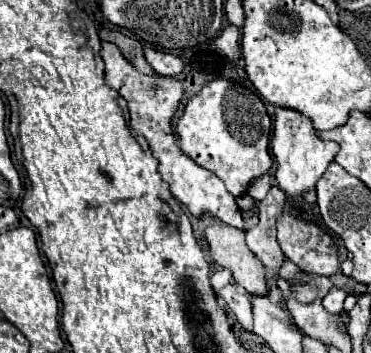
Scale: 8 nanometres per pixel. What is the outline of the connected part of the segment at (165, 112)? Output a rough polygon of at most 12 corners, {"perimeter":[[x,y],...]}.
{"perimeter":[[101,43],[105,83],[129,103],[129,123],[191,215],[243,229],[221,179],[181,155],[171,117],[181,81],[141,75]]}

